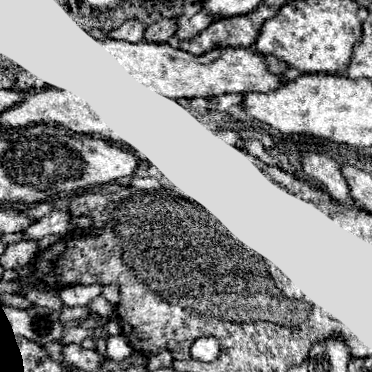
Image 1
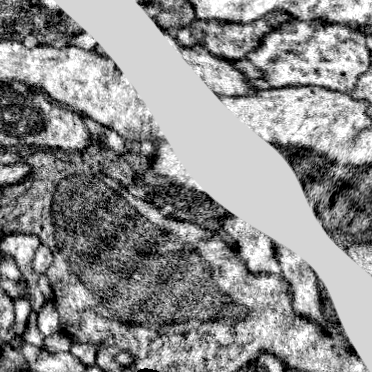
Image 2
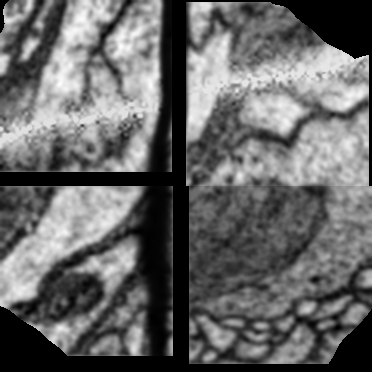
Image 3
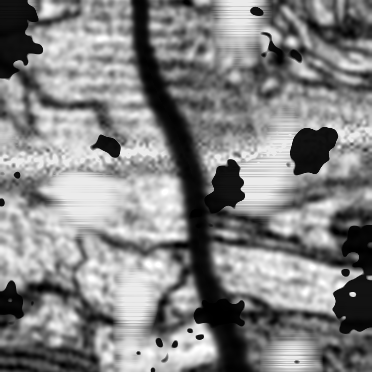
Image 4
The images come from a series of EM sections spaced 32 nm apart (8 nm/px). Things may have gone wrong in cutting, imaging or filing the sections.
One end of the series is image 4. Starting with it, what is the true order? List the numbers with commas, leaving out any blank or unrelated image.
4, 3, 2, 1

